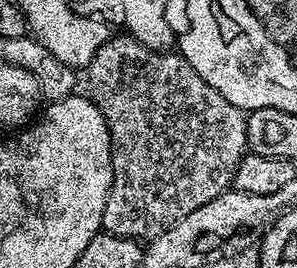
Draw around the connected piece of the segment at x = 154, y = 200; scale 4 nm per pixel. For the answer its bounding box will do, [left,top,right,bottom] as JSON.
[85,35,248,239]

